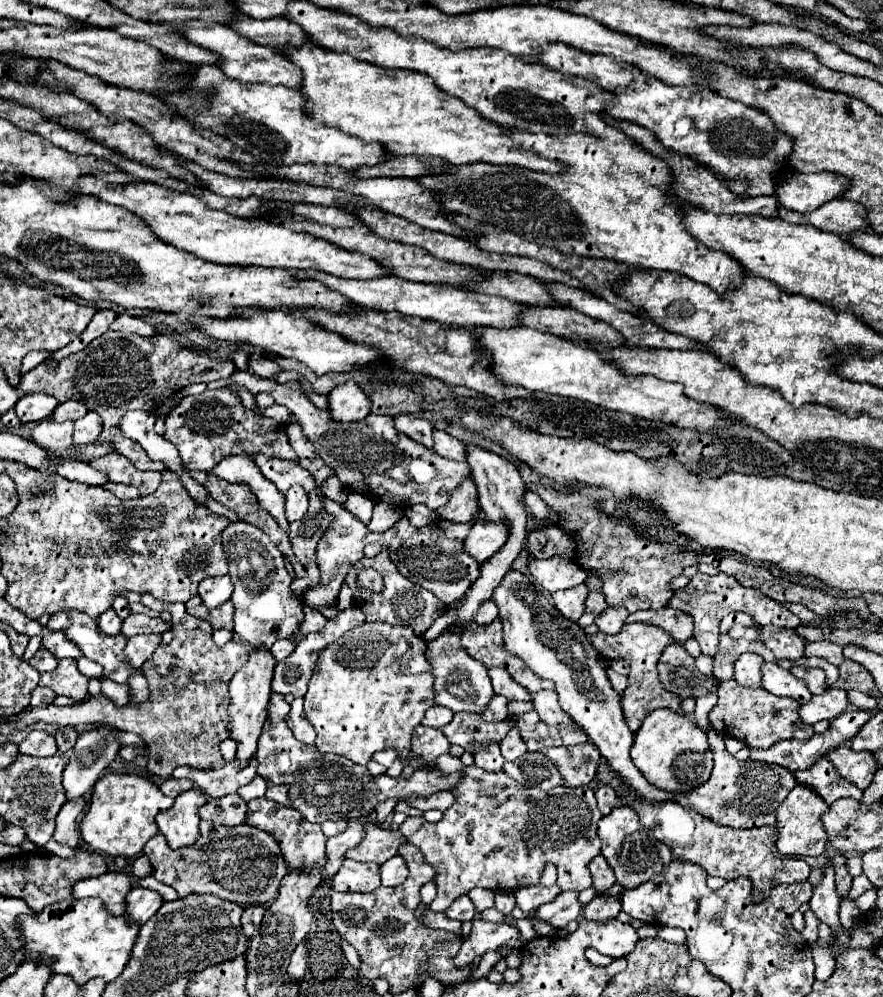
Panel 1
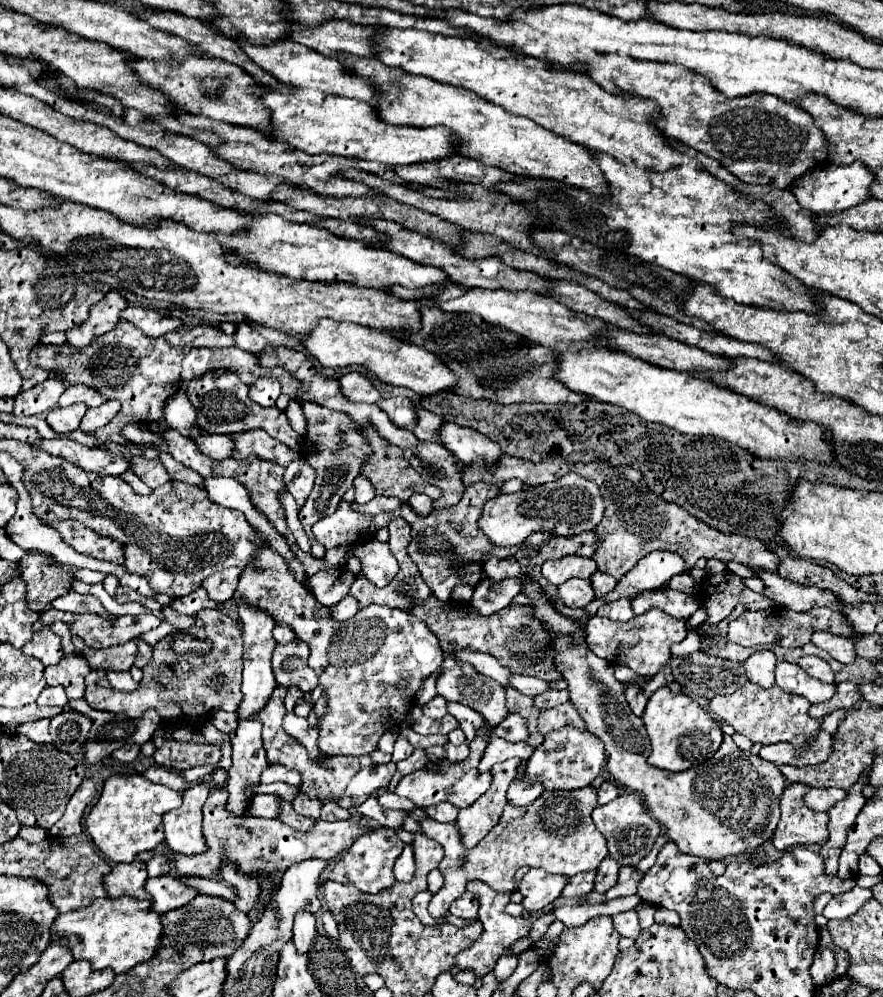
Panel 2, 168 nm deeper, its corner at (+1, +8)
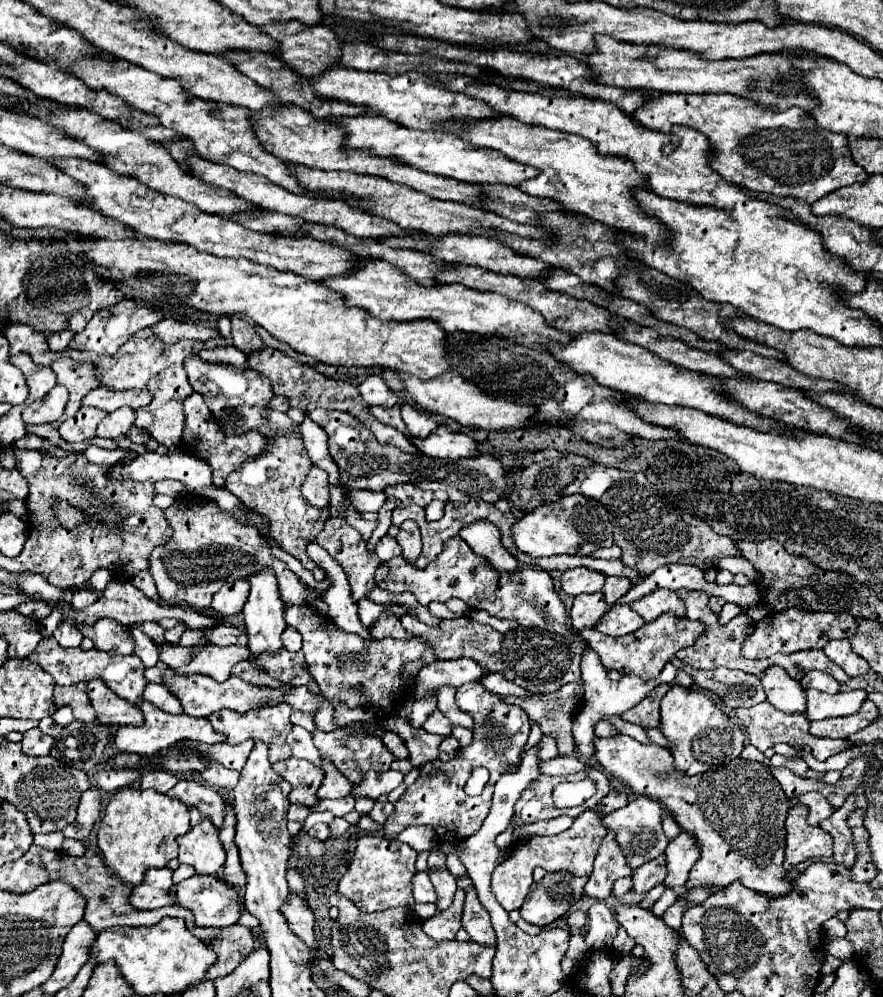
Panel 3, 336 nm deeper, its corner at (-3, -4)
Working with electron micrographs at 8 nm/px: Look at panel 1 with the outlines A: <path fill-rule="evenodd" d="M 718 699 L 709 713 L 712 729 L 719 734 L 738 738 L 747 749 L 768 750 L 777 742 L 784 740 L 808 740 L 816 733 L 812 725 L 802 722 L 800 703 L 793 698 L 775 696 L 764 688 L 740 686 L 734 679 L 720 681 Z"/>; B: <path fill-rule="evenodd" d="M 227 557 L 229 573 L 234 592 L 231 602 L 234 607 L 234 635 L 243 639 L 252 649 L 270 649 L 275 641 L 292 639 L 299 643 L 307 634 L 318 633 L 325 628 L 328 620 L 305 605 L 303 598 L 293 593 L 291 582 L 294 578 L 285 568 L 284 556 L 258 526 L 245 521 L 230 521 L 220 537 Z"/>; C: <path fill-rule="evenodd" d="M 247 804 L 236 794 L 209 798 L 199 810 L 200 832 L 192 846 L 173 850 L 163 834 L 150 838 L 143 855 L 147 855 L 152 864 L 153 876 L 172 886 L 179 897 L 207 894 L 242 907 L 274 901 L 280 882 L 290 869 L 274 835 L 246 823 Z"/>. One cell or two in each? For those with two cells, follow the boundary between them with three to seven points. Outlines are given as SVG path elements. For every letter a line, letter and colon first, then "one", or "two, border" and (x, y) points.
A: one
B: two, border (306, 606), (303, 609), (303, 619), (292, 638)
C: two, border (200, 821), (207, 820), (230, 826), (246, 823)

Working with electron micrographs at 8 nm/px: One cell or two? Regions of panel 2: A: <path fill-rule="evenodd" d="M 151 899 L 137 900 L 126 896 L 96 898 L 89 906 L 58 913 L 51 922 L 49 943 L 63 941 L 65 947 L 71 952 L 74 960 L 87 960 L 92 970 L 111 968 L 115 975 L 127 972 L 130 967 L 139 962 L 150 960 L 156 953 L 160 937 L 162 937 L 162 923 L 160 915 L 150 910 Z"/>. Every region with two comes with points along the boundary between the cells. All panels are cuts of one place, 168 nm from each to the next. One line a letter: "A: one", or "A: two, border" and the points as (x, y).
A: one

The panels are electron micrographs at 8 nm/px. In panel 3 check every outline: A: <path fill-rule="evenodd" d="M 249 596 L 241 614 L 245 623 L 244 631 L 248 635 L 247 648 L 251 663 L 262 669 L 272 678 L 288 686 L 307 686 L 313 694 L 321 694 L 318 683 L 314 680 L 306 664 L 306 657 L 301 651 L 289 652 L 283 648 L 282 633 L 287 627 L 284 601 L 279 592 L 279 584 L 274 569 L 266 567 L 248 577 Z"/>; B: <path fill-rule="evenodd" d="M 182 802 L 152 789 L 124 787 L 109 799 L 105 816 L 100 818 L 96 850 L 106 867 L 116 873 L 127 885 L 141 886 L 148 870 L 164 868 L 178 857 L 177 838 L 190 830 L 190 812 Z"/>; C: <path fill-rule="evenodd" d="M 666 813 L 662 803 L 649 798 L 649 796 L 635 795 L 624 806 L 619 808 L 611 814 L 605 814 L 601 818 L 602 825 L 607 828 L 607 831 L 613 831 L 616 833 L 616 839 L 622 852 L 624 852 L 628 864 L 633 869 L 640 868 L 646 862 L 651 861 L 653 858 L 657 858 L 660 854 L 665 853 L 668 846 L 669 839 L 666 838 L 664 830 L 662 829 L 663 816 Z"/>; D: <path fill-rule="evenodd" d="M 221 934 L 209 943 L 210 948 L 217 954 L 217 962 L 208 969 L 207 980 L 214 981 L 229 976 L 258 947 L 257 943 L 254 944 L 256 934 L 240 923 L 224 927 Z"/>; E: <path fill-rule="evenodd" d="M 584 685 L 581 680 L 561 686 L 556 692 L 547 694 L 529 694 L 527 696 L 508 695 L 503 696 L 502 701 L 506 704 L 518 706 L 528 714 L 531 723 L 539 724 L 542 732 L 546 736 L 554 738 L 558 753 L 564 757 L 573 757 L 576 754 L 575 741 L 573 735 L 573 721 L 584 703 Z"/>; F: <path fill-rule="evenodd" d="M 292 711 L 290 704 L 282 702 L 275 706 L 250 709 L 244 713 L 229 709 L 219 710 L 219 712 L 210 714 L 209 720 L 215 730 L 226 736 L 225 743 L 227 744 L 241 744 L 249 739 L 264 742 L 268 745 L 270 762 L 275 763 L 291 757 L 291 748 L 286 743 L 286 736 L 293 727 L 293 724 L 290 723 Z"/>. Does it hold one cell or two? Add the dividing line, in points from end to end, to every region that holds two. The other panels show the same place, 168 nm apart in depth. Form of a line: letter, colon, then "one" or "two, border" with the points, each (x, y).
A: two, border (282, 648), (272, 652), (260, 653), (254, 659), (255, 662)
B: one
C: one
D: one
E: one
F: one

